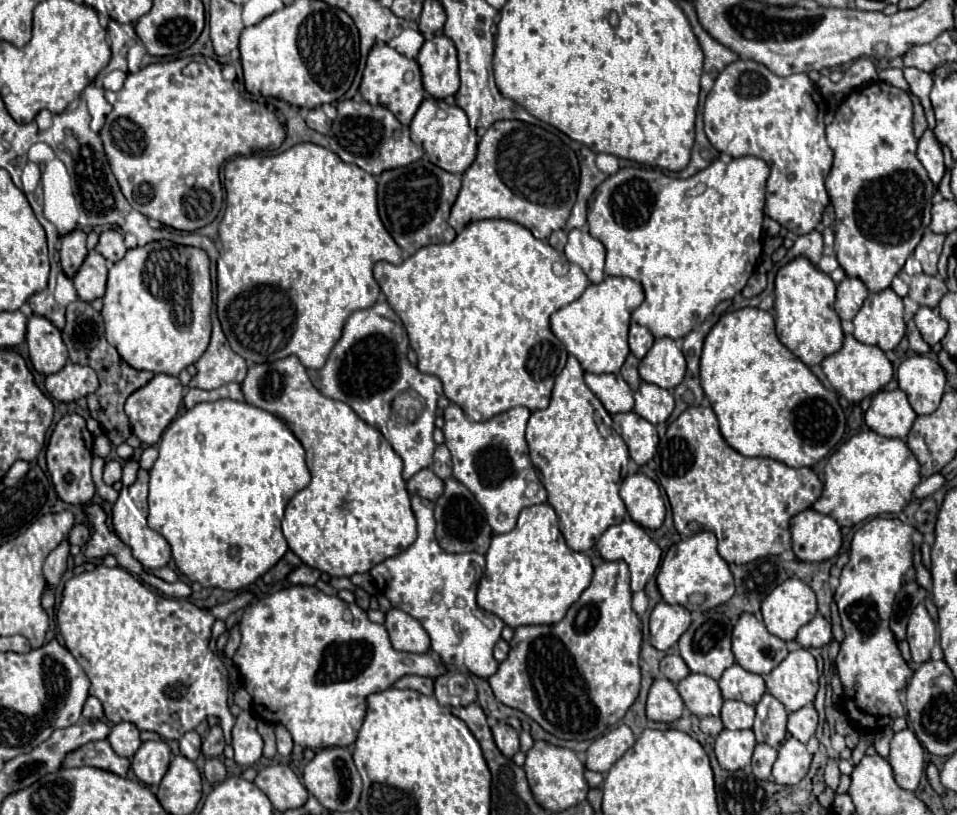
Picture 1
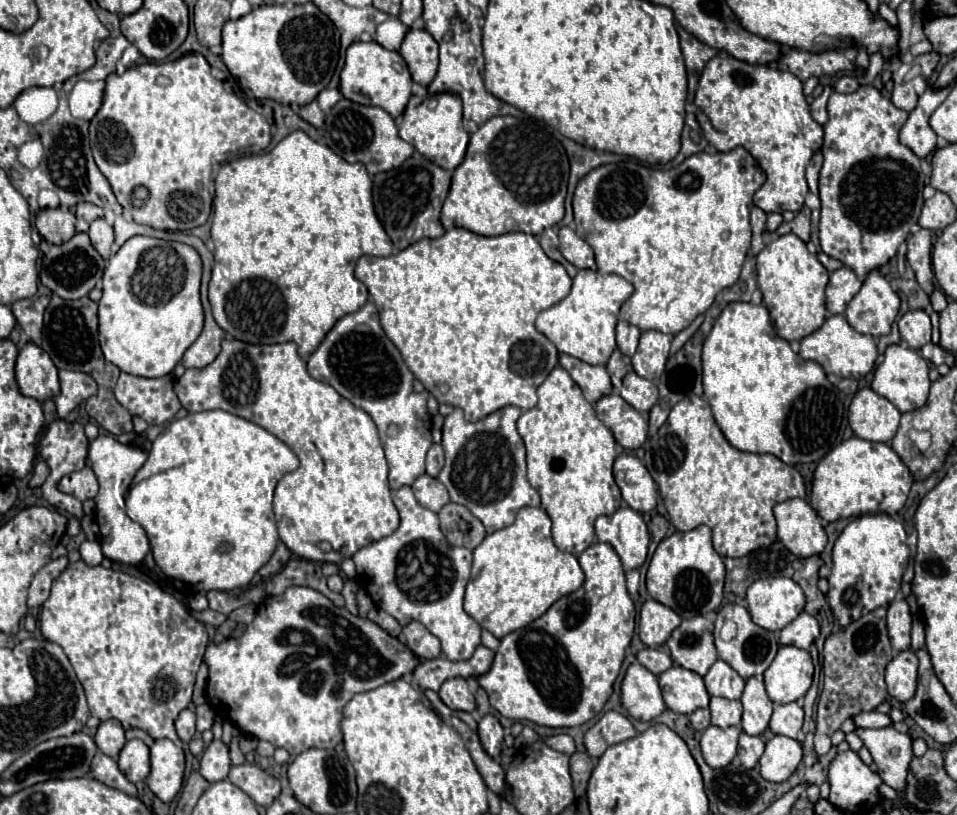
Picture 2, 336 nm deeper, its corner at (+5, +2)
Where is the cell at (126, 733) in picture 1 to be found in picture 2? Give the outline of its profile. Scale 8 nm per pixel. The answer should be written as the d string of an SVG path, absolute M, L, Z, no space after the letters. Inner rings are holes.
M116 719L104 721L104 723L100 723L94 741L96 741L98 749L100 749L104 755L116 759L118 753L122 751L122 747L124 747L124 743L126 743L124 729L122 729L120 723L116 723Z

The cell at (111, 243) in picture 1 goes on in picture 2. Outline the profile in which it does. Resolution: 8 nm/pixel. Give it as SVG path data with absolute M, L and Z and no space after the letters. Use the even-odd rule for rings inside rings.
M100 217L100 219L92 221L92 225L90 225L90 229L88 229L88 235L90 235L90 241L92 241L94 249L96 249L104 259L108 259L110 253L112 253L114 229Z

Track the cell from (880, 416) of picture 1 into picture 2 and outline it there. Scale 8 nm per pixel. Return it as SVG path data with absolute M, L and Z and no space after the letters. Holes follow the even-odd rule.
M864 387L850 403L848 421L856 437L890 443L900 423L900 411L886 397Z

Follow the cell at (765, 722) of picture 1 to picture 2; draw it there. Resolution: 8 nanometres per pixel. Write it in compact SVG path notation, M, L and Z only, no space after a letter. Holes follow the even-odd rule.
M750 677L746 681L746 689L742 693L742 729L748 735L762 735L768 729L774 703L768 699L768 693L764 691L764 683L756 677Z

